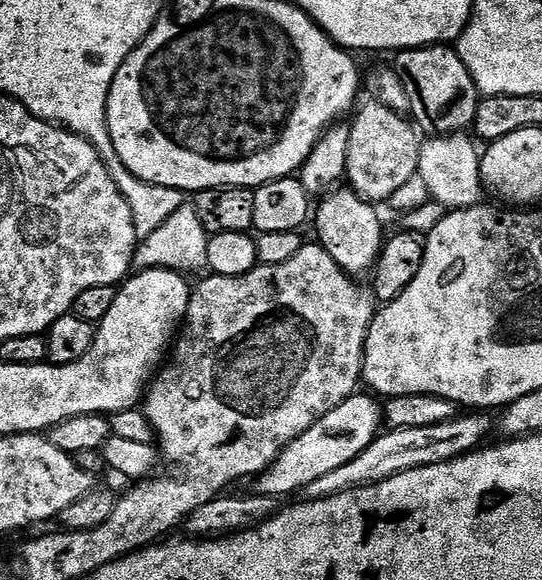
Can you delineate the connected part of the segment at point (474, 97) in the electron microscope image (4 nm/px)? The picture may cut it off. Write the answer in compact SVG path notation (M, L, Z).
M447 44L424 45L420 49L402 49L395 54L394 68L399 75L407 98L410 99L410 117L424 135L460 135L473 128L476 119L476 109L480 106L482 97L477 92L467 67L459 57L455 48Z

